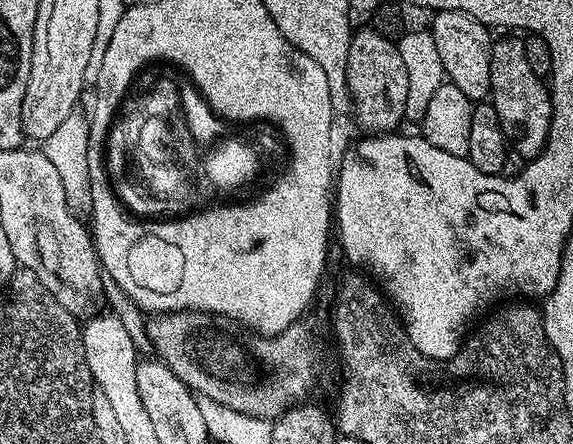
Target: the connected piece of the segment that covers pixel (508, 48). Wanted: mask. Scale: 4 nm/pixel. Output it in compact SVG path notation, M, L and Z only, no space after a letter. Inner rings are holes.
M497 38L492 45L490 61L490 102L498 113L498 121L504 130L511 150L521 155L521 160L531 161L543 152L548 144L552 121L552 96L545 80L539 79L526 61L524 39Z

